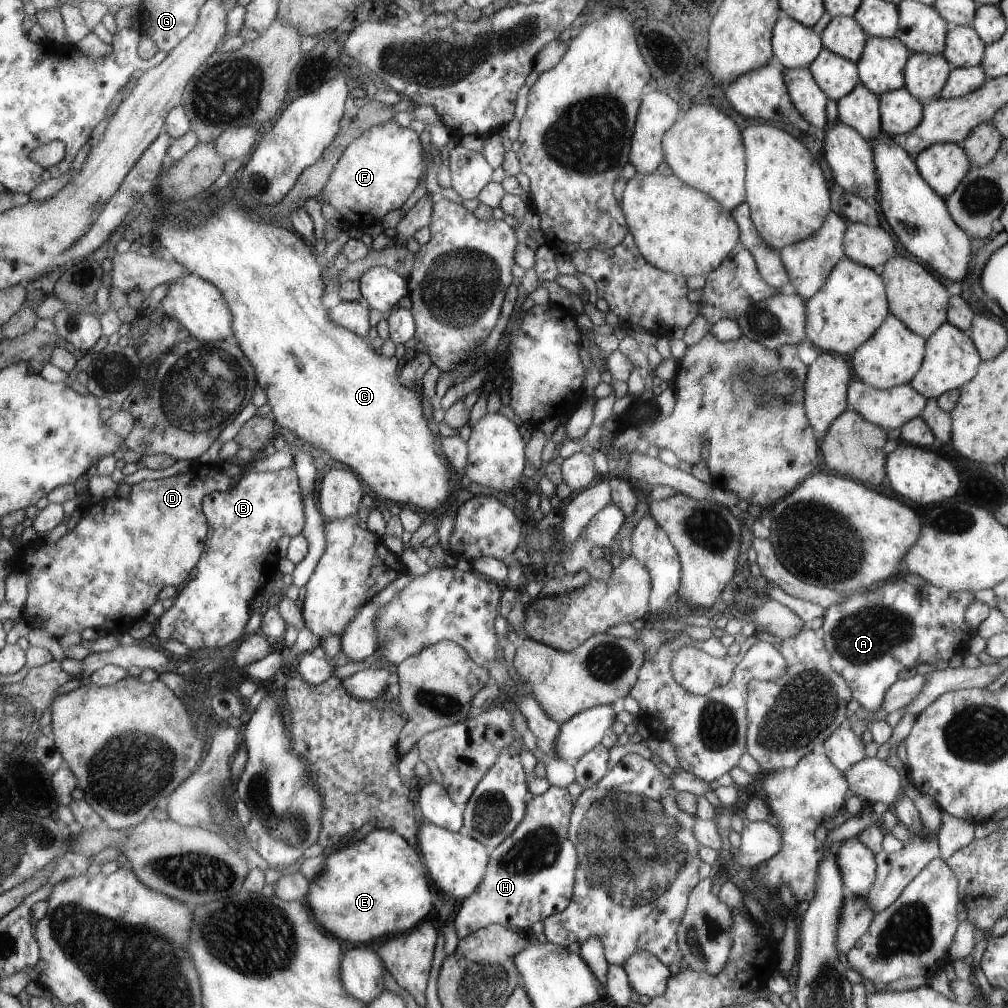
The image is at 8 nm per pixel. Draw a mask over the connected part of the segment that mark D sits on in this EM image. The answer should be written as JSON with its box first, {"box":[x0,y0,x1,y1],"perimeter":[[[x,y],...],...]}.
{"box":[25,461,230,639],"perimeter":[[[200,461],[193,463],[190,469],[184,474],[176,474],[171,477],[161,478],[156,480],[144,480],[138,484],[131,486],[131,492],[128,498],[122,498],[116,496],[110,498],[110,500],[102,500],[102,502],[91,501],[87,506],[87,509],[78,523],[78,525],[62,537],[58,544],[54,546],[40,546],[40,548],[34,548],[34,552],[28,552],[28,562],[32,558],[32,564],[30,564],[30,588],[29,598],[27,606],[25,607],[25,614],[32,628],[40,628],[49,632],[54,638],[60,639],[72,632],[84,632],[88,628],[94,628],[98,632],[116,633],[119,635],[124,634],[128,631],[130,626],[133,626],[136,618],[141,618],[148,612],[148,608],[156,602],[156,594],[164,588],[164,586],[170,586],[173,584],[175,587],[180,589],[180,584],[184,584],[190,576],[190,572],[194,570],[194,566],[199,564],[198,560],[203,556],[206,548],[206,540],[208,533],[210,532],[210,523],[207,520],[206,512],[203,510],[203,500],[208,494],[214,492],[226,492],[230,490],[230,478],[222,476],[216,468],[216,464],[203,464]]]}

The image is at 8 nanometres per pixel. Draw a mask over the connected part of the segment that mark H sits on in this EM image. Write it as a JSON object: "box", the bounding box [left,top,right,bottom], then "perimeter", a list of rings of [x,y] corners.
{"box":[453,786,579,939],"perimeter":[[[550,786],[543,794],[532,797],[532,800],[527,804],[526,816],[515,832],[506,841],[491,850],[487,874],[482,884],[470,897],[462,900],[453,922],[459,939],[494,923],[512,926],[513,929],[518,930],[522,928],[528,932],[528,928],[534,922],[562,912],[571,904],[576,870],[579,868],[576,847],[568,838],[573,806],[572,796],[568,789],[558,786]]]}

